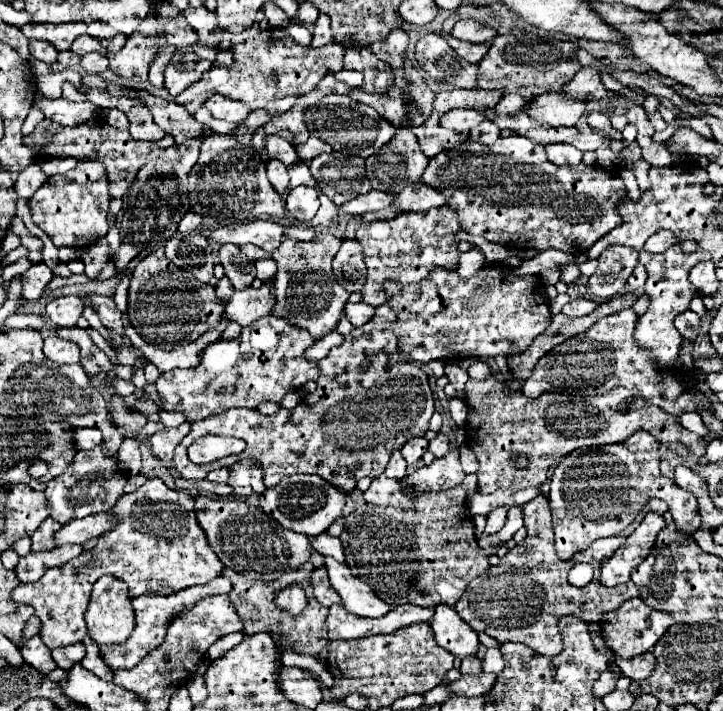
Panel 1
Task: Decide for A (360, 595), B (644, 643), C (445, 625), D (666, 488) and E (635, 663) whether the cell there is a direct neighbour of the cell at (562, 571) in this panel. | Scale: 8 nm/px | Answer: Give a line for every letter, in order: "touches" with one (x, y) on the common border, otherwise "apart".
A: apart
B: touches (617, 607)
C: touches (464, 620)
D: touches (554, 536)
E: apart

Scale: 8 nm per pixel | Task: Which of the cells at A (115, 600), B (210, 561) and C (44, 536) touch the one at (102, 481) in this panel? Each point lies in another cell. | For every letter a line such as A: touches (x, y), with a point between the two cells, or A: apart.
A: apart
B: touches (117, 500)
C: touches (56, 520)

